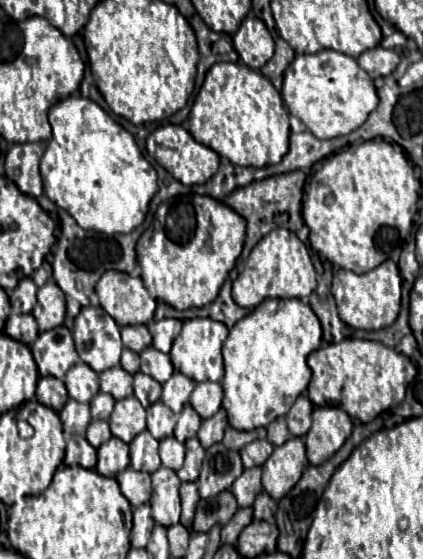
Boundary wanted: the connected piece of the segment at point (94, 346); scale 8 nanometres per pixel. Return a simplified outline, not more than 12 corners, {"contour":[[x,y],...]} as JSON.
{"contour":[[83,306],[73,338],[95,372],[119,366],[119,326],[103,308]]}

